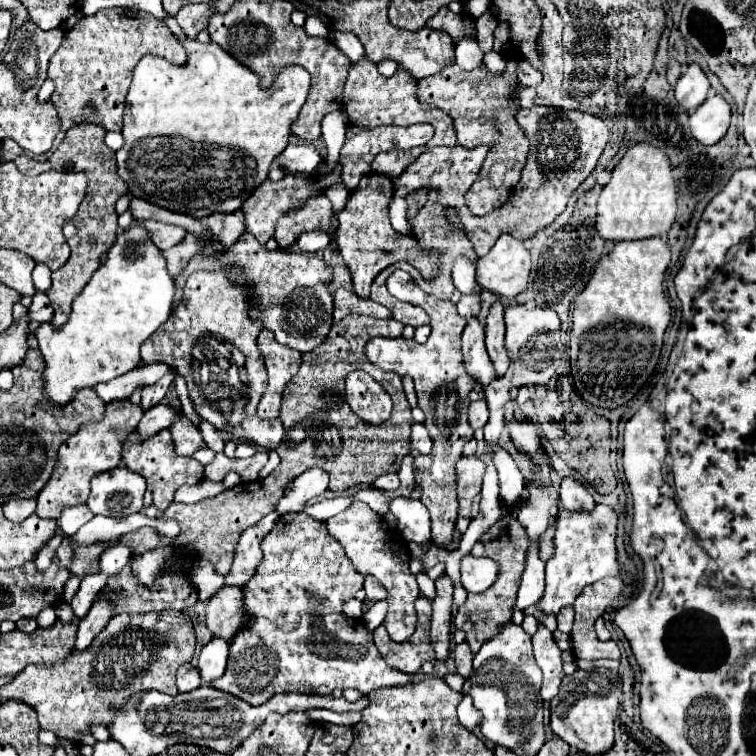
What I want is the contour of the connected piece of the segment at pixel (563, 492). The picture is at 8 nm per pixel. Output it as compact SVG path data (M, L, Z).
M566 476L560 482L560 504L560 508L564 510L592 510L594 498L582 482L572 476Z

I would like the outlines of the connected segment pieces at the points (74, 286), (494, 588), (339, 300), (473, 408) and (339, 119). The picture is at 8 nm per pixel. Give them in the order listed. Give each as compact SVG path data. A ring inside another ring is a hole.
M78 124L78 126L74 126L66 132L62 144L58 146L58 150L46 162L34 162L34 160L24 156L22 164L20 164L20 168L28 168L26 176L36 176L36 174L48 172L52 168L60 168L60 166L68 166L72 170L82 170L82 172L88 174L86 198L82 200L82 206L78 210L76 218L70 220L68 224L64 224L64 236L66 236L70 250L72 250L70 258L60 270L52 272L52 286L46 292L46 296L48 296L52 308L54 308L54 316L50 320L50 324L54 328L62 328L68 322L74 298L82 292L82 288L90 280L92 272L98 268L98 262L104 258L104 254L110 250L110 246L116 240L116 232L118 232L116 218L118 218L118 214L114 212L114 204L120 196L124 196L128 192L128 186L116 174L114 150L110 150L106 146L104 134L106 134L106 130L102 126Z
M480 538L476 542L476 546L472 548L474 556L488 556L492 560L498 562L498 578L496 582L480 592L480 594L468 594L468 600L464 606L458 608L456 614L456 626L462 628L466 632L466 642L470 644L470 648L476 652L480 648L480 644L492 634L496 632L496 626L502 622L508 622L512 618L512 606L516 602L516 590L518 590L518 580L522 576L522 566L526 562L526 554L498 554L498 538L490 538L490 554L488 554L488 538Z
M338 288L334 292L334 322L342 320L346 314L364 314L372 318L392 318L392 312L382 304L372 304L370 300L358 298L356 292Z
M480 398L476 402L470 402L468 406L468 418L470 418L470 426L472 428L480 428L488 422L488 408L486 408L486 400Z
M334 110L334 112L326 114L326 118L322 120L322 138L328 148L328 156L326 156L328 170L334 168L334 164L338 162L338 154L344 144L346 126L348 126L348 116L344 110Z

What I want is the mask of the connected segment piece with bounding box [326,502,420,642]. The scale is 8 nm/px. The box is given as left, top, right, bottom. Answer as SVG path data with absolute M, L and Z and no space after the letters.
M354 502L344 512L326 520L328 534L344 546L346 556L356 566L356 570L360 574L372 574L380 584L386 586L386 590L388 590L388 614L384 618L384 624L388 628L390 638L402 642L402 640L408 640L416 630L414 600L420 596L420 590L418 590L416 578L408 570L410 552L408 552L406 540L398 538L396 530L382 532L378 524L380 524L380 516L374 514L370 510L370 506L364 502Z

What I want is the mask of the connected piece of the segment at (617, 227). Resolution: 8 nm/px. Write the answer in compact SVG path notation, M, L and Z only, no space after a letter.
M650 142L630 146L618 166L612 170L612 180L604 186L598 200L596 228L604 240L640 240L652 236L666 236L676 218L676 180L672 176L670 158Z

